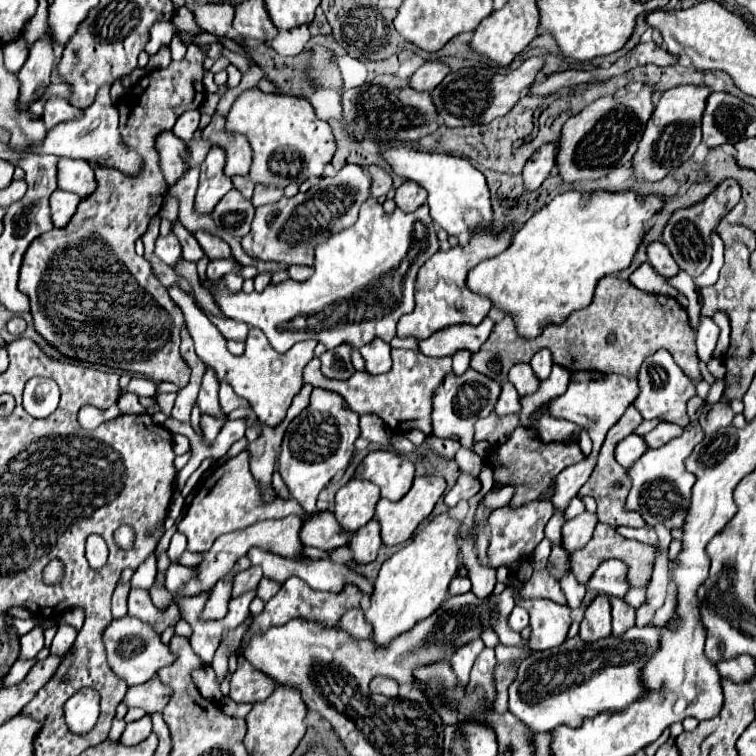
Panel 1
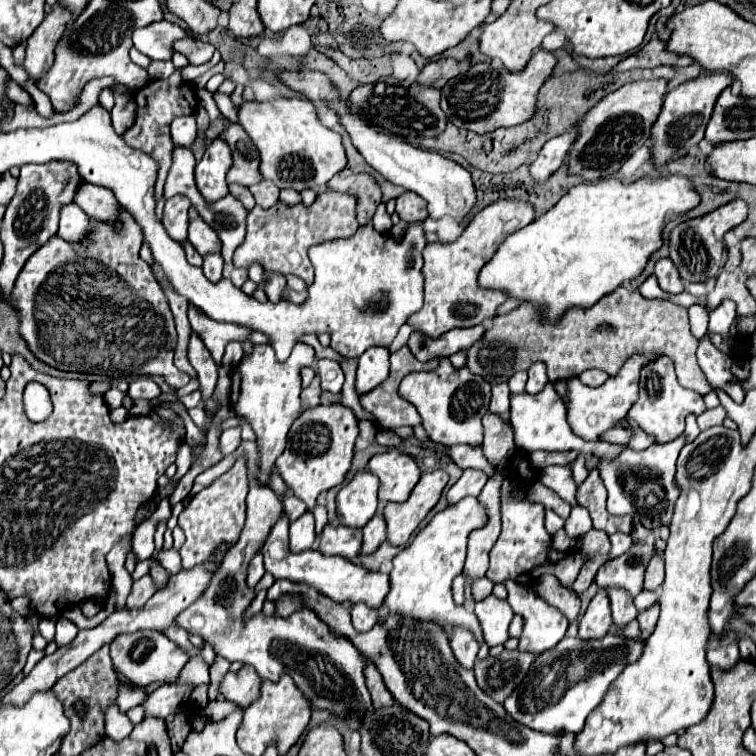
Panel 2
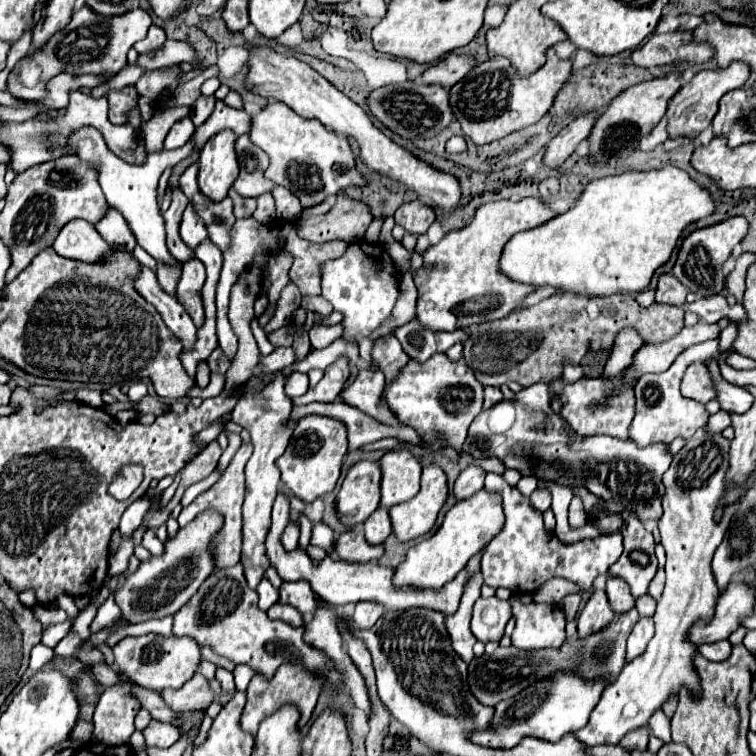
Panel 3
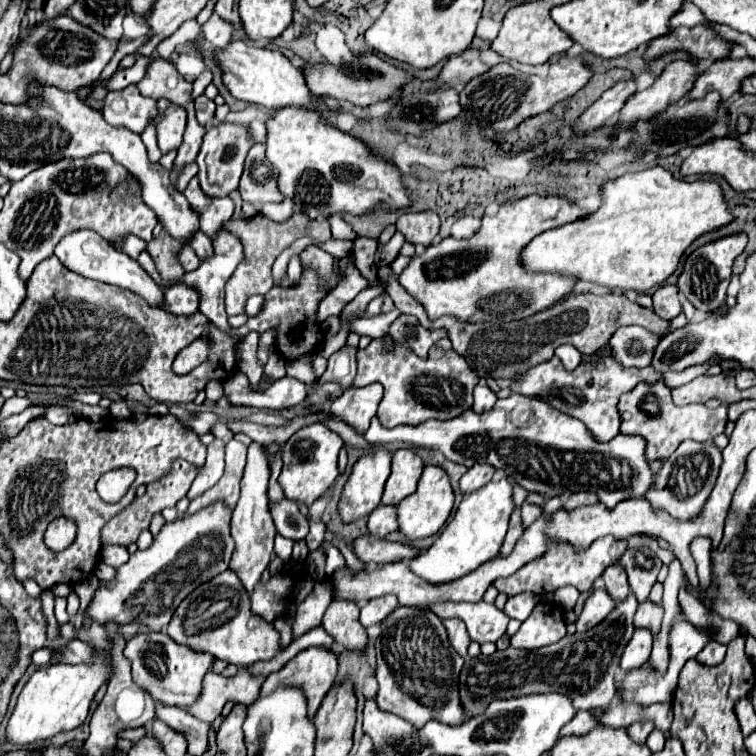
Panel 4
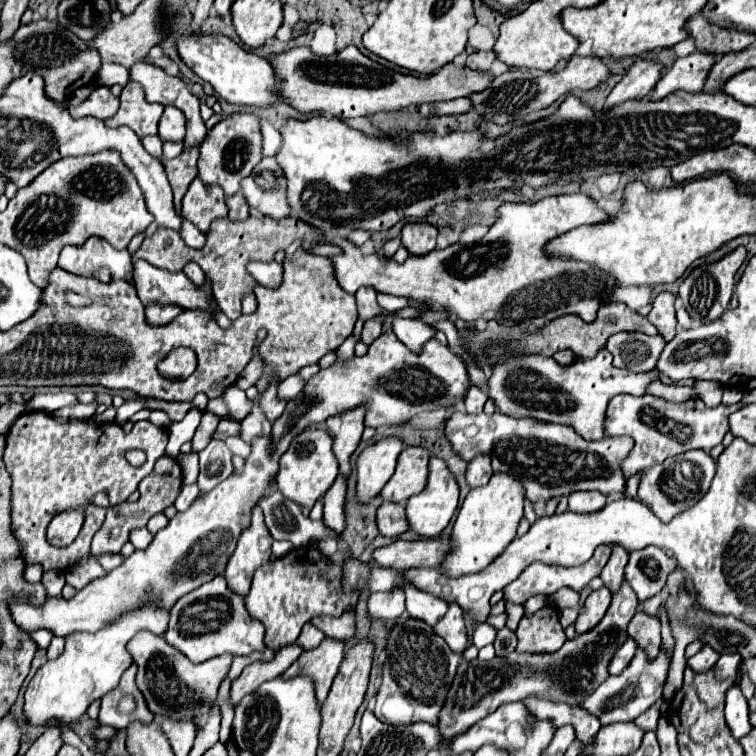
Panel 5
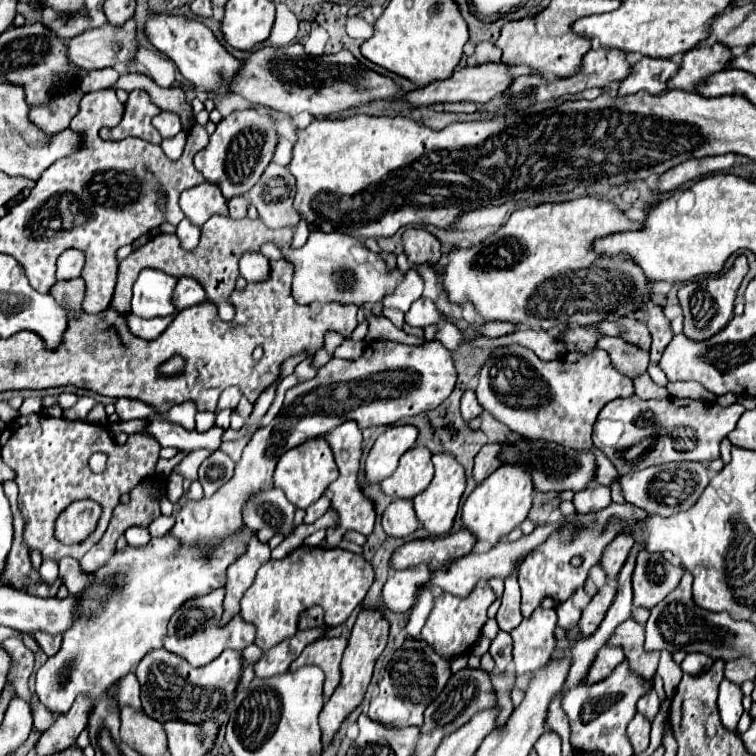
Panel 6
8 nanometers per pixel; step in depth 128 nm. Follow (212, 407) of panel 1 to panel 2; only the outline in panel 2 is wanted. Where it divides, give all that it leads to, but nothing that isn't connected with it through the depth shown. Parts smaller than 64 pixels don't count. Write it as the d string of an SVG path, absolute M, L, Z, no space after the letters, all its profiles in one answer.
M192 332L190 342L188 342L188 360L198 374L202 400L208 400L212 396L216 380L218 380L218 368L216 368L214 360L210 358L210 352L206 350L206 346L202 344L202 340L198 338L196 332Z

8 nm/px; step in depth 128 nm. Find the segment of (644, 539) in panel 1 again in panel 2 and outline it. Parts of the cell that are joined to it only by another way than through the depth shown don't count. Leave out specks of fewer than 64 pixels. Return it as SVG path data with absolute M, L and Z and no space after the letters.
M612 534L610 544L612 544L612 548L610 548L608 556L610 556L610 560L614 560L616 556L622 556L632 546L632 538L628 534Z

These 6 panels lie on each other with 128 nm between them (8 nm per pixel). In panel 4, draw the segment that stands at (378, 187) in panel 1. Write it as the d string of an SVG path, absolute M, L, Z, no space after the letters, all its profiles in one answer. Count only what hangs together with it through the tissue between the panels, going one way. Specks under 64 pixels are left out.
M304 212L292 214L284 222L274 222L260 214L248 218L248 220L228 220L228 222L224 222L222 230L234 232L234 236L244 244L244 260L240 262L240 266L236 268L236 272L230 276L230 280L226 284L226 312L228 314L244 314L244 304L250 296L266 294L274 286L272 264L278 258L278 254L282 250L286 250L294 240L298 240L302 236L310 236L318 242L326 242L332 238L330 224L326 220L310 220L308 216L304 216Z

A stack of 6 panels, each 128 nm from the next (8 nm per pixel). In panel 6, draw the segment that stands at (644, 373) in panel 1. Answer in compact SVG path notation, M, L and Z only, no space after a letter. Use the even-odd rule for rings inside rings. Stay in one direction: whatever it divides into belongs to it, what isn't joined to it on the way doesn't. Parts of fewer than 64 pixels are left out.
M638 396L616 398L608 402L594 430L594 446L600 448L616 466L620 474L630 472L632 468L646 468L650 464L662 462L684 462L684 460L700 460L710 462L720 456L720 442L734 430L736 420L742 416L746 408L742 404L732 404L728 408L718 406L716 402L702 400L678 400L678 398L662 398L662 400L642 400ZM652 440L650 450L638 454L636 460L628 460L626 452L630 446Z

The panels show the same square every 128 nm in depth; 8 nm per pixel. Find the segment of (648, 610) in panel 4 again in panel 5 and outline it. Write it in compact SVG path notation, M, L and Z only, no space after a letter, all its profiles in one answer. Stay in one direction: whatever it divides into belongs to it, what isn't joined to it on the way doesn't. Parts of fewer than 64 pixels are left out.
M642 610L628 624L628 636L636 640L638 648L642 648L648 660L654 660L660 650L660 620L656 616L648 616Z

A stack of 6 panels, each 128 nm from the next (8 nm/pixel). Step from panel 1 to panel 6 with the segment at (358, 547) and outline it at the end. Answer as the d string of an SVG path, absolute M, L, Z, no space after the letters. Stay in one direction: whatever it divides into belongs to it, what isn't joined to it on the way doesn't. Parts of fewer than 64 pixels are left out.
M394 500L382 516L382 526L388 536L402 538L412 534L418 528L418 518L412 500Z

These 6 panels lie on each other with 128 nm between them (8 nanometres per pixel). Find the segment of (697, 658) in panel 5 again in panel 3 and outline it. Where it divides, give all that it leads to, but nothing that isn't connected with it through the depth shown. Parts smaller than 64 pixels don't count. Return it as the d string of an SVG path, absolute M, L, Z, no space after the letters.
M720 640L720 642L714 642L714 644L704 644L704 646L698 648L698 652L704 658L708 658L710 662L722 662L722 660L726 660L730 656L730 650L732 650L732 646L730 646L728 640Z

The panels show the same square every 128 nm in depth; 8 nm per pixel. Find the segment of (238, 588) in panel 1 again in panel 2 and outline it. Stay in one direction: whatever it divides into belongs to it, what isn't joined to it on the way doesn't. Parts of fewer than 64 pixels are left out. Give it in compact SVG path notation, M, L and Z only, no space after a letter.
M256 552L256 556L250 560L250 566L248 566L248 586L254 588L254 586L260 582L262 574L264 574L262 556L260 556L260 552Z

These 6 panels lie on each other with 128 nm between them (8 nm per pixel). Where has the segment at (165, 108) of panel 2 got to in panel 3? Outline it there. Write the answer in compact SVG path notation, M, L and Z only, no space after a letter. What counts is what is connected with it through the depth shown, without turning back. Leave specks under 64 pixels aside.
M166 108L166 110L156 110L154 118L142 126L146 150L162 150L164 138L172 124L180 118L184 118L190 112L190 108Z

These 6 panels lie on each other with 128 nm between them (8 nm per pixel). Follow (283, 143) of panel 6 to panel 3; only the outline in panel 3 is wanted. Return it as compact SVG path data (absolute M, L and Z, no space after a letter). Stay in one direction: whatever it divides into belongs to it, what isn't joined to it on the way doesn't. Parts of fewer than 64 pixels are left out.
M220 100L216 102L216 108L212 112L212 116L208 118L206 124L202 124L200 128L196 128L194 132L194 142L192 144L206 144L210 136L214 136L220 130L232 130L238 136L248 134L250 132L250 124L252 124L252 116L248 116L244 110L236 110L230 106L224 106Z

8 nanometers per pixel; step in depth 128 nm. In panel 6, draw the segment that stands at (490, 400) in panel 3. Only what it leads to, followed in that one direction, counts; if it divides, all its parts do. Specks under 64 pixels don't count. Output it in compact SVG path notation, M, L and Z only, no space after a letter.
M466 390L466 392L464 392L462 402L460 402L460 412L462 412L462 418L464 418L466 422L470 422L472 418L476 418L476 416L482 414L482 406L478 404L474 390Z

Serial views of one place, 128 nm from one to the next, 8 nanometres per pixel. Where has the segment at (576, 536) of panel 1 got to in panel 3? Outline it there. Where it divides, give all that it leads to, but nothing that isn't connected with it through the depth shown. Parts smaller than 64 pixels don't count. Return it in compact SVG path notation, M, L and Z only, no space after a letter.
M574 496L574 498L572 498L568 518L570 518L570 526L572 526L572 528L580 528L580 526L586 524L586 514L584 514L584 508L582 508L582 500L580 500L580 496Z

